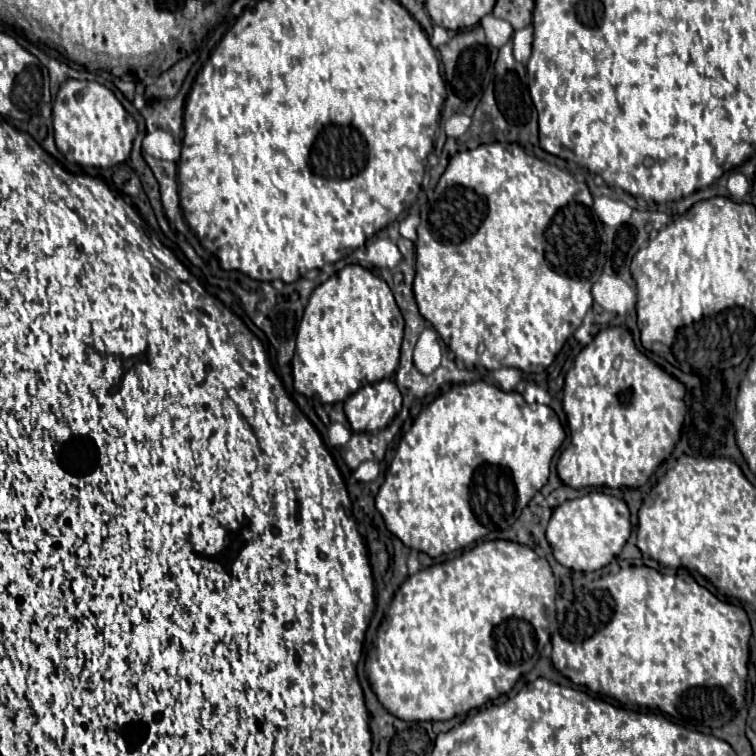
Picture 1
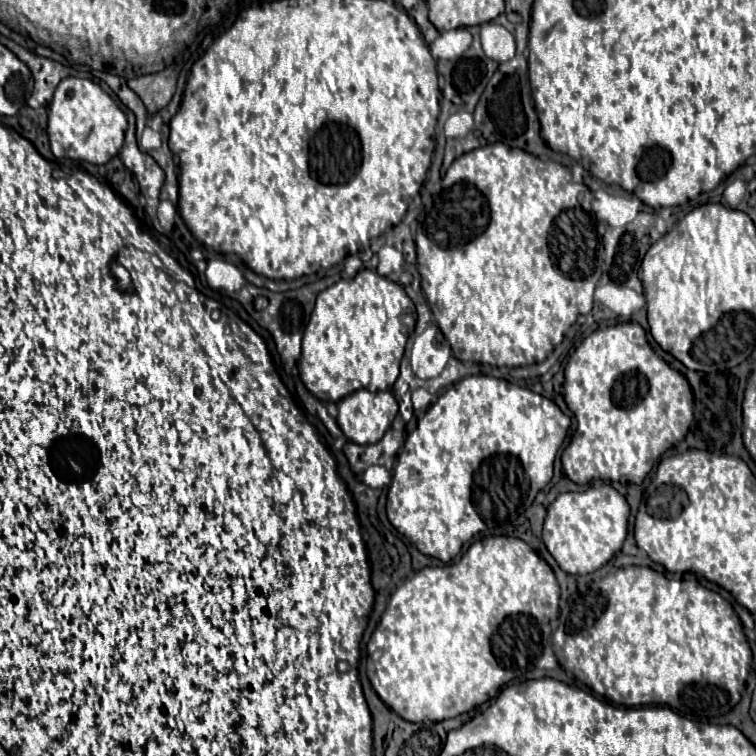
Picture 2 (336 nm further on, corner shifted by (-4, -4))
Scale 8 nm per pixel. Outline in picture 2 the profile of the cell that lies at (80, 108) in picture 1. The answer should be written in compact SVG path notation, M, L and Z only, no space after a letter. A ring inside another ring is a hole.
M68 77L60 81L60 87L56 87L54 99L48 107L48 137L54 157L70 157L104 165L120 153L126 127L128 123L124 111L98 83L90 79Z

